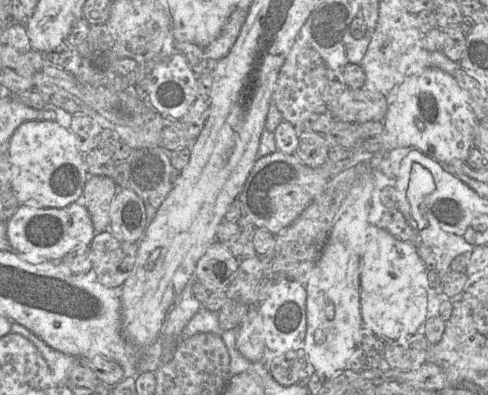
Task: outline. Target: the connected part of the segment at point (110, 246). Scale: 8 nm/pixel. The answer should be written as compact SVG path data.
M105 230L95 233L89 248L96 280L109 288L121 287L134 266L138 243L122 241Z

